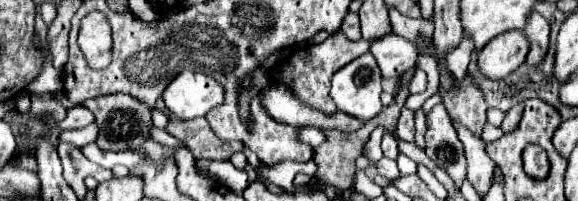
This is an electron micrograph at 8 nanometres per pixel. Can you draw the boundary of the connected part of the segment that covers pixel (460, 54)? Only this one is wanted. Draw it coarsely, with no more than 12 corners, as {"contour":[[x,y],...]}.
{"contour":[[462,35],[462,43],[444,57],[456,79],[466,75],[474,43]]}

